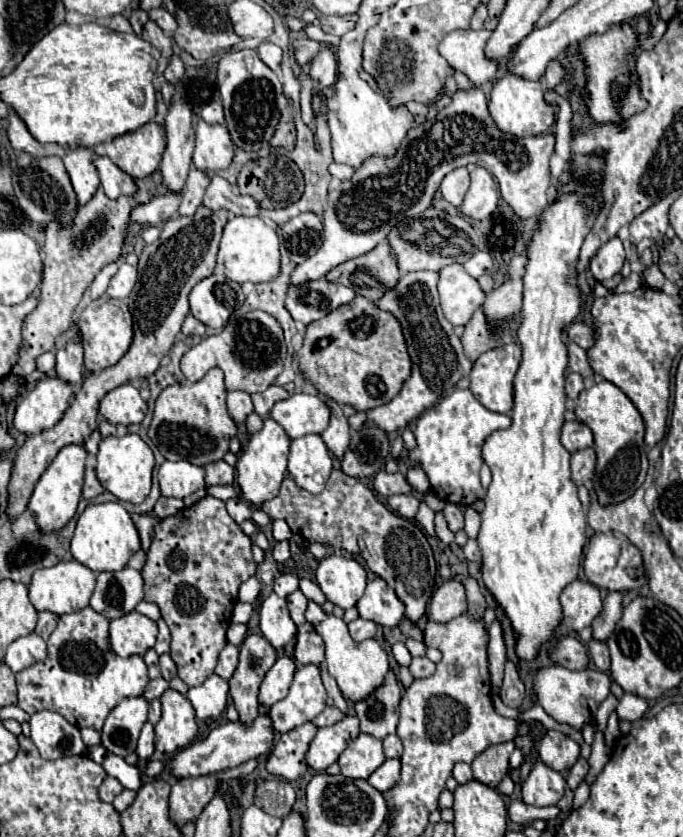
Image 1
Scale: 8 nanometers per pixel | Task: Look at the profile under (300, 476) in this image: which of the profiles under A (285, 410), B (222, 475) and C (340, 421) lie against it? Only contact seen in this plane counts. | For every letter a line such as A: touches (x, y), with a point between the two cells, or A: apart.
A: touches (306, 434)
B: apart
C: touches (327, 448)

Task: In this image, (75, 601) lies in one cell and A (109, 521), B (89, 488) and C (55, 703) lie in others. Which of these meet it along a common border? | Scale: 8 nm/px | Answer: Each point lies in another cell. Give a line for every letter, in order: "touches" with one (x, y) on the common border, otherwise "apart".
A: touches (84, 565)
B: apart
C: touches (75, 611)

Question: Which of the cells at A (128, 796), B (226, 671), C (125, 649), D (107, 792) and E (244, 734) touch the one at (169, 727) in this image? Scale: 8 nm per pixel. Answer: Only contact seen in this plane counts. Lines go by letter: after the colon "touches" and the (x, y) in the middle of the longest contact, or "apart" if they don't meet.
A: apart
B: apart
C: apart
D: apart
E: touches (186, 746)

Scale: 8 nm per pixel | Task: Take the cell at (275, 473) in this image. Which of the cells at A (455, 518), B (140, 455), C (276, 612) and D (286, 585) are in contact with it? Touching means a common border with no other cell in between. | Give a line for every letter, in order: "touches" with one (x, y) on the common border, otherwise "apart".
A: apart
B: apart
C: apart
D: apart

